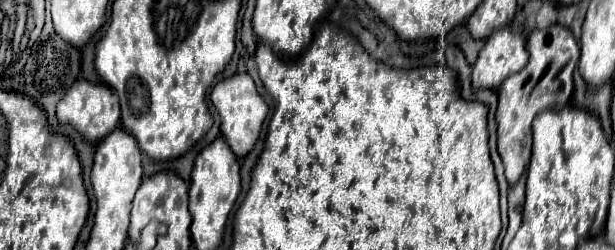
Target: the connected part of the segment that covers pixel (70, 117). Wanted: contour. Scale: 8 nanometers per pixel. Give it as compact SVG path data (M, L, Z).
M79 79L63 95L63 101L59 101L57 121L61 125L73 125L85 137L85 141L97 143L103 137L107 137L107 133L111 133L111 129L115 129L119 125L119 97L107 85L97 85L87 79Z

